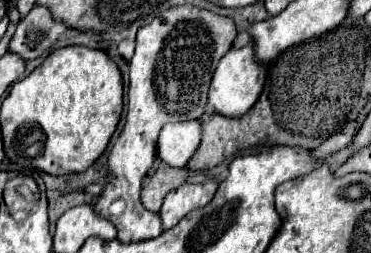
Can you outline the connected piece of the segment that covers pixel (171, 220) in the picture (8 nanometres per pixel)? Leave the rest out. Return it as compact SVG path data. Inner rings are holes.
M209 179L203 185L195 185L195 183L185 183L179 189L171 191L165 201L163 207L159 211L161 223L163 223L163 231L175 227L185 215L189 215L189 211L201 209L205 207L213 195L217 191L217 181Z

